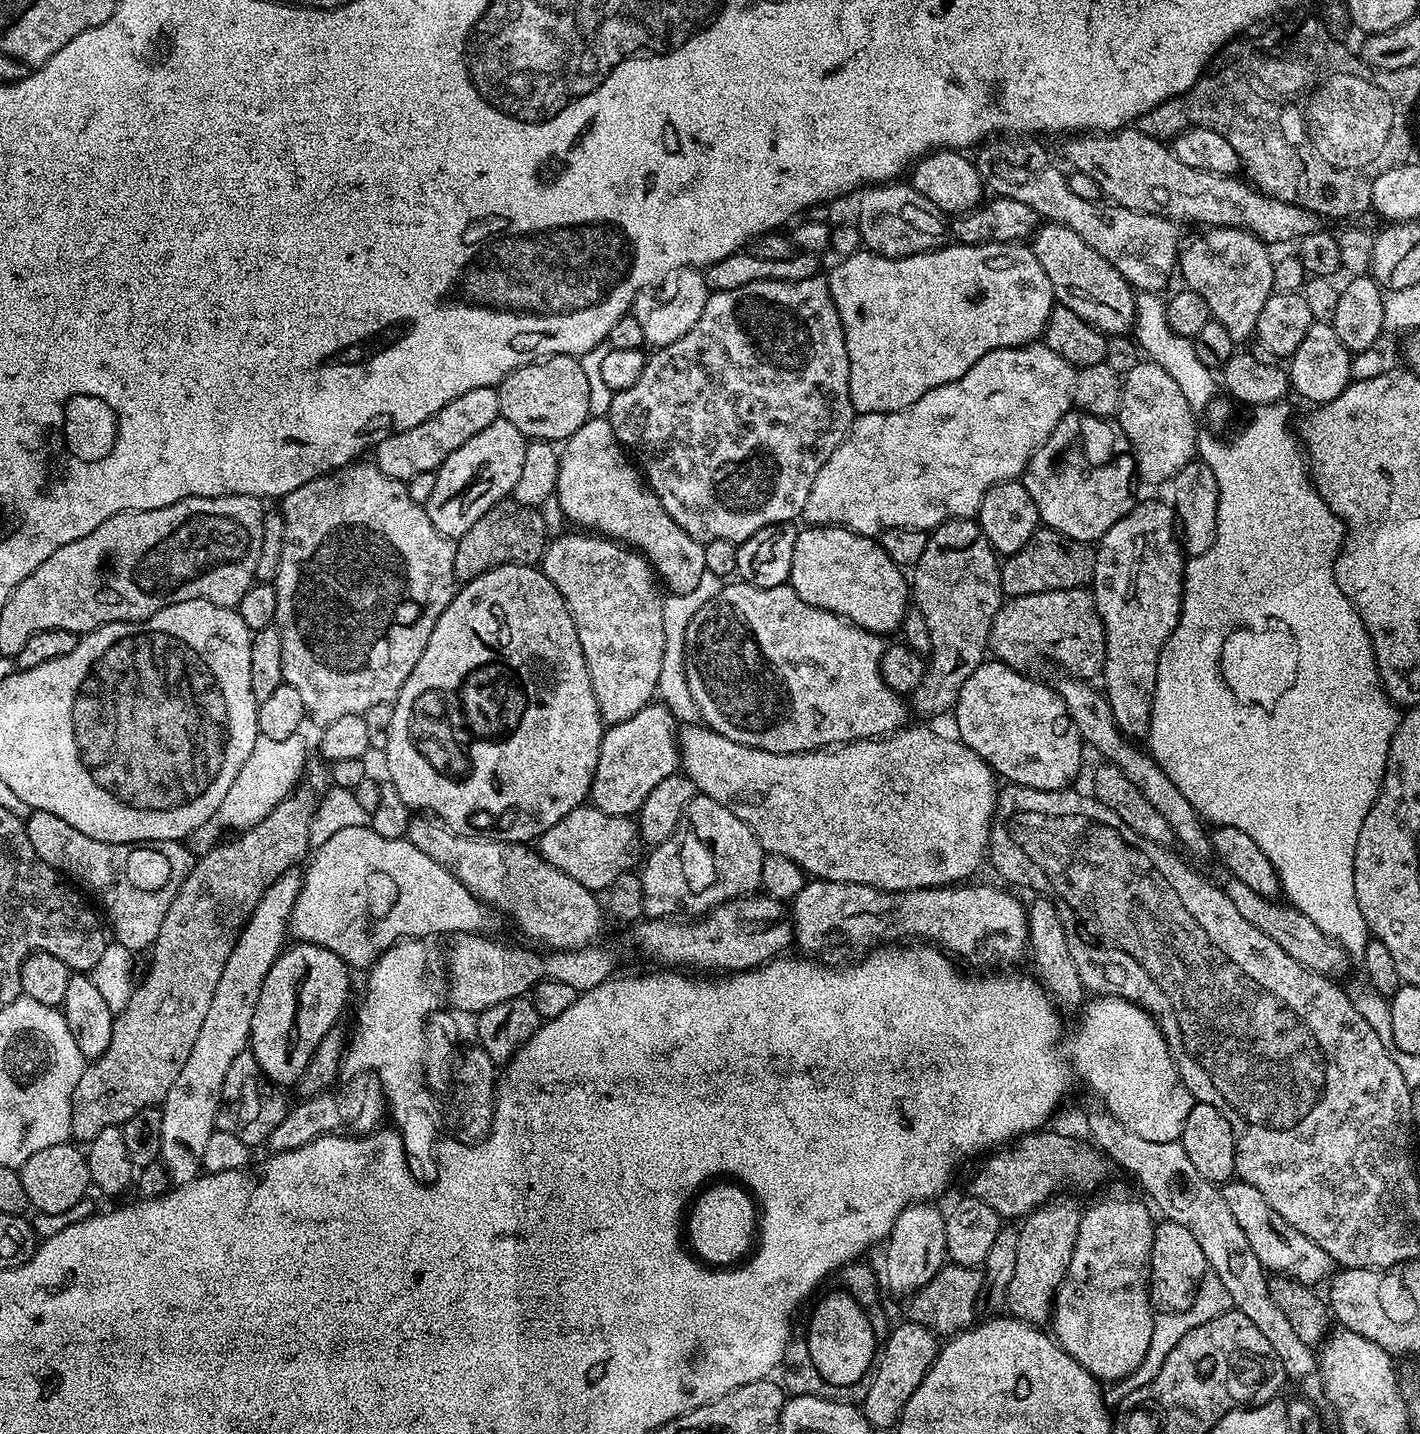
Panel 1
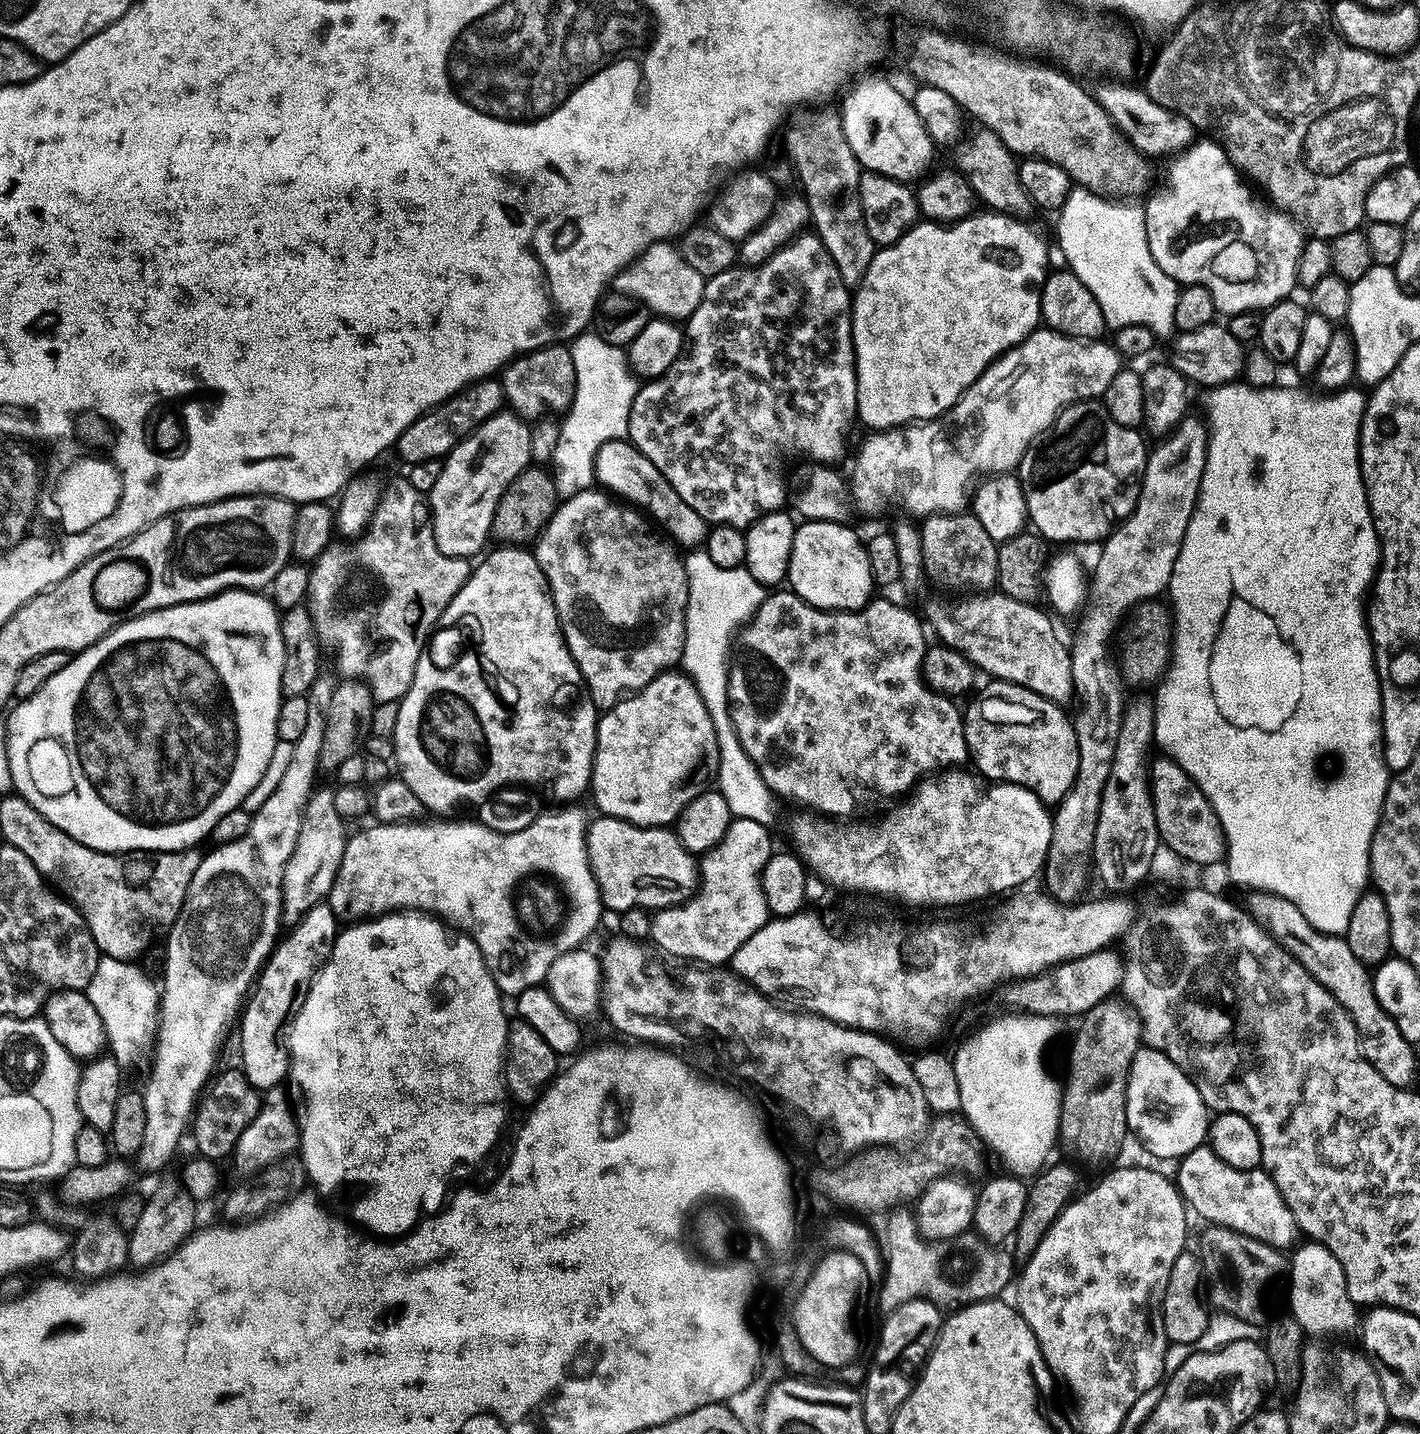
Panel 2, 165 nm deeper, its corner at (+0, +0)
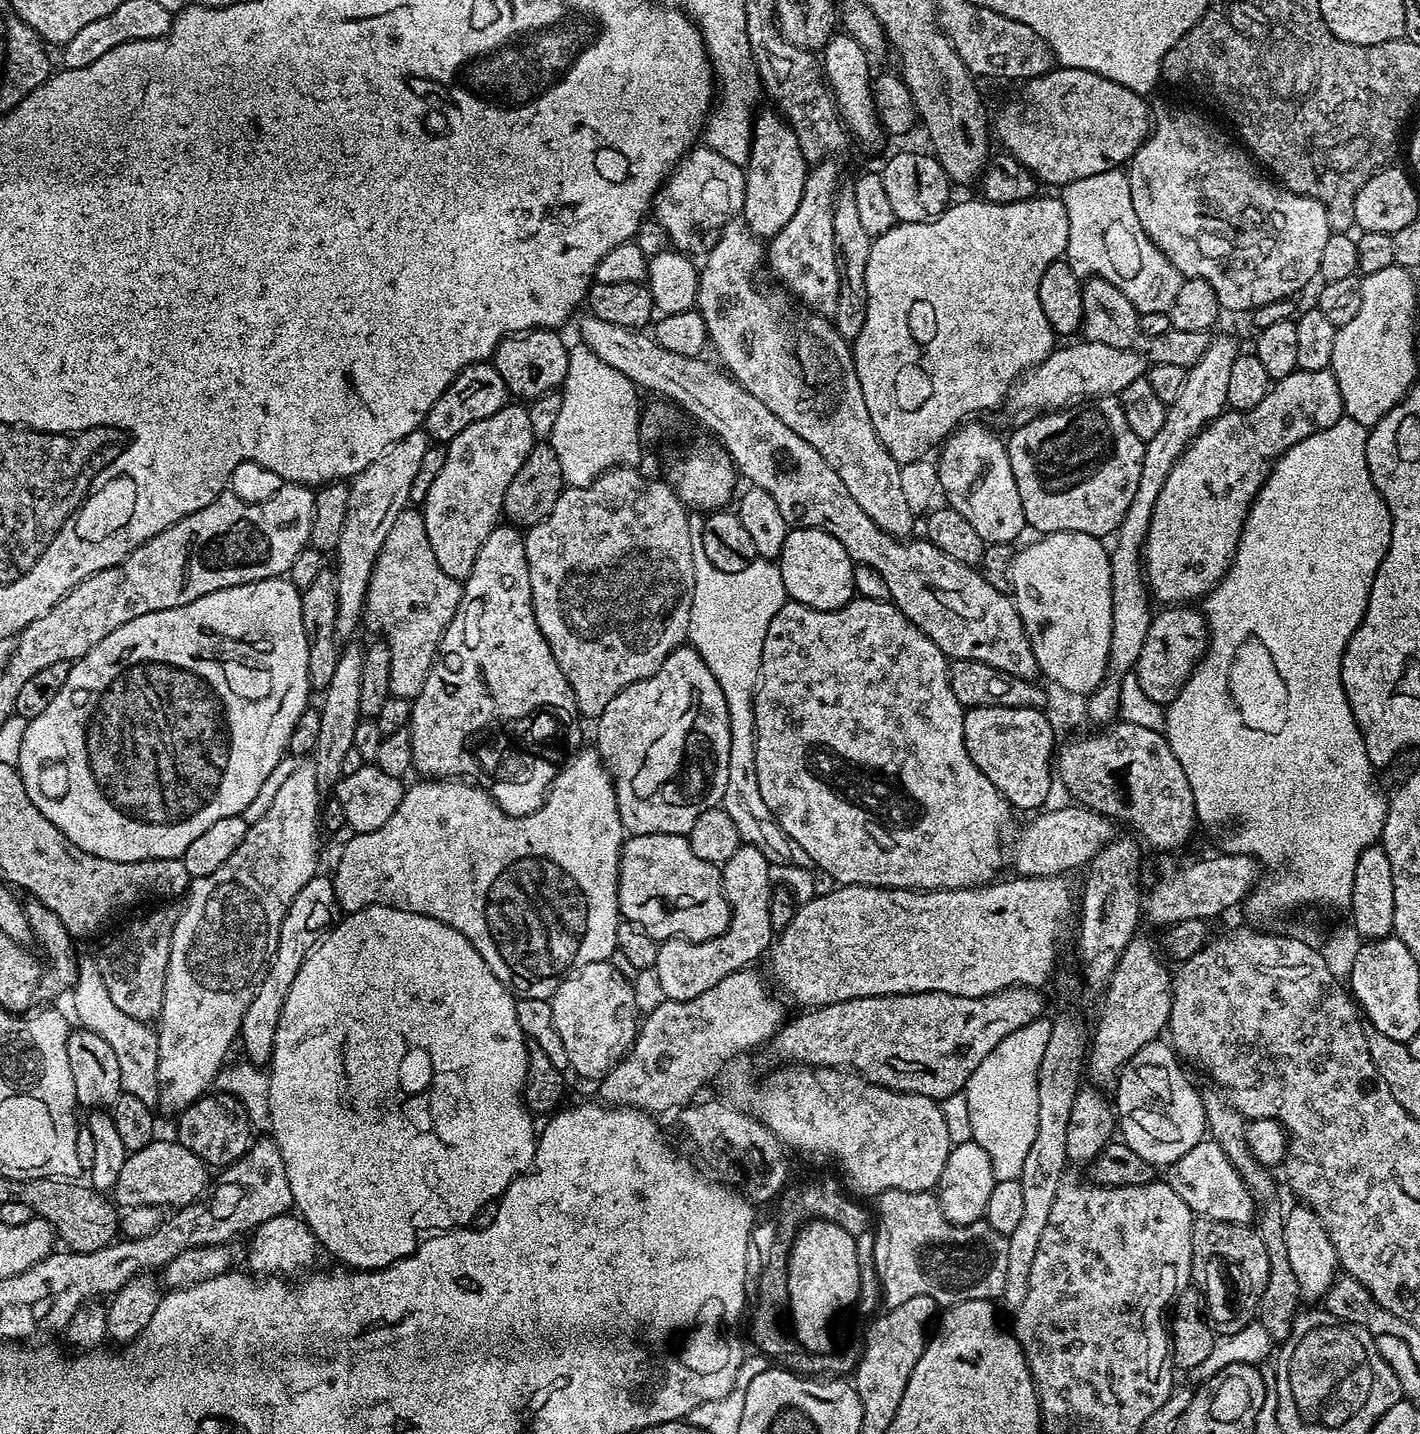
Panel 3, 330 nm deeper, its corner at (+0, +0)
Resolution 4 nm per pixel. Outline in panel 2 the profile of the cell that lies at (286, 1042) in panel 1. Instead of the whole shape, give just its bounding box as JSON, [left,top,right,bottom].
[239,902,338,1090]

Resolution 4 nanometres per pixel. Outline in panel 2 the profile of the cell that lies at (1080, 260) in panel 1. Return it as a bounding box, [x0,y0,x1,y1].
[955,130,1034,218]

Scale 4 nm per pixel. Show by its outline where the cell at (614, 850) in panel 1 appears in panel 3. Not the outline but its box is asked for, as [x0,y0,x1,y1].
[618,834,732,940]

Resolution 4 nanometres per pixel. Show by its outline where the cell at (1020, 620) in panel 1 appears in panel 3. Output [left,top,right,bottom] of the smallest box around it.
[1134,606,1208,706]

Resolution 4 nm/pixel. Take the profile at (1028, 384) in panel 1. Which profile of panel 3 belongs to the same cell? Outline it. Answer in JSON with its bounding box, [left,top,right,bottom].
[1010,342,1150,414]

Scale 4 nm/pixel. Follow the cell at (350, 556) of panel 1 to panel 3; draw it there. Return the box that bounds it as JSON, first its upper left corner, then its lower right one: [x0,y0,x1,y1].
[363,510,464,702]

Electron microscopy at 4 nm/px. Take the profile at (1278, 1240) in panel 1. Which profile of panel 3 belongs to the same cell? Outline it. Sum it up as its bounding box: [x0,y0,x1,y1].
[1166,1138,1258,1224]

